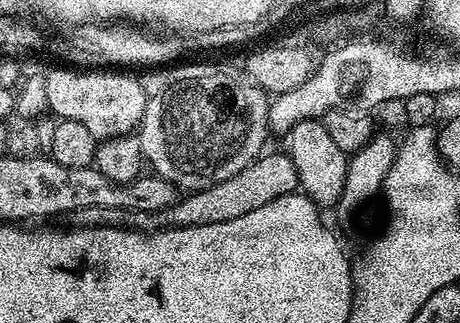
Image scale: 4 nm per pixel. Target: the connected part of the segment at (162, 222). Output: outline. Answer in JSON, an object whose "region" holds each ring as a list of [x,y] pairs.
{"region":[[[261,154],[242,173],[218,181],[218,185],[194,191],[177,198],[175,203],[160,211],[132,211],[129,207],[122,209],[102,209],[91,207],[75,212],[74,223],[78,227],[127,227],[129,231],[161,231],[167,227],[189,227],[190,225],[210,225],[218,221],[234,221],[254,209],[262,209],[270,201],[283,195],[293,194],[298,187],[296,165],[292,156]]]}

